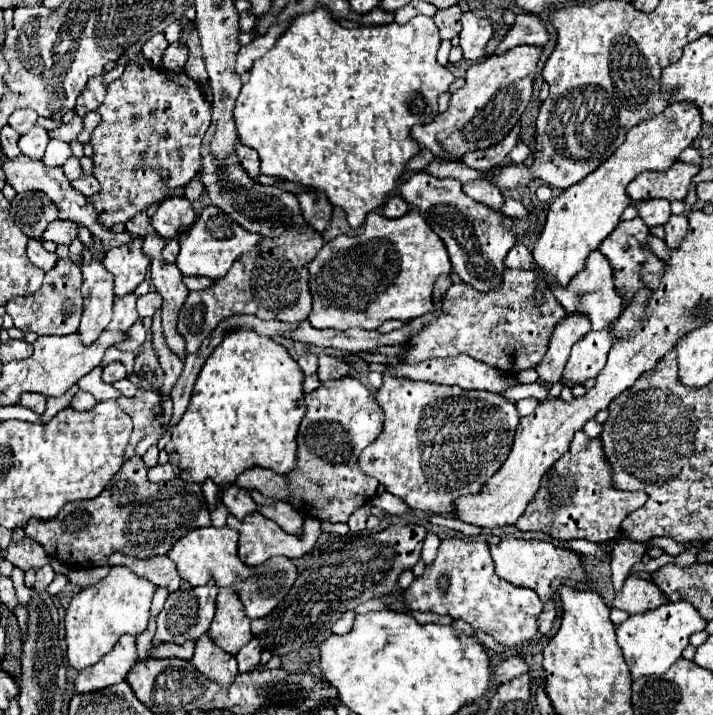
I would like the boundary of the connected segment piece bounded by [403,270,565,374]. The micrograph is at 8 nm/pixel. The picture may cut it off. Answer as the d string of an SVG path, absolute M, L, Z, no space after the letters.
M505 270L503 284L487 294L481 294L463 282L451 284L443 296L441 316L409 340L411 346L403 360L417 364L427 358L449 358L463 352L475 360L487 362L497 370L503 370L503 354L507 354L511 356L511 372L517 374L519 370L535 368L547 350L555 324L565 316L565 310L551 292L547 292L543 304L537 306L533 300L533 290L533 270Z

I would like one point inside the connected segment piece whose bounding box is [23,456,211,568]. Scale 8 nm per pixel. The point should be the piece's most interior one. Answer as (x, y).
(135, 516)

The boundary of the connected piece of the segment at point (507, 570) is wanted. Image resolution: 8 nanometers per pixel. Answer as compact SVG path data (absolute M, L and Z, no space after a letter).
M505 536L501 538L499 544L491 546L491 558L495 562L495 572L499 578L505 578L517 586L525 586L531 588L539 594L539 598L543 598L543 614L539 616L539 632L547 634L553 626L553 618L555 618L555 606L553 606L553 588L551 582L555 578L571 578L571 580L579 580L585 582L587 576L581 568L579 556L563 546L555 546L553 542L547 540L525 540L525 538L515 538L515 536Z

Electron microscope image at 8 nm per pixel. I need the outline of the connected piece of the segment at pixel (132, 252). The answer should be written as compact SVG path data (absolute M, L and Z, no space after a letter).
M131 236L131 246L117 246L109 250L103 260L105 268L115 276L115 294L123 296L145 280L151 260L143 254L143 236Z

